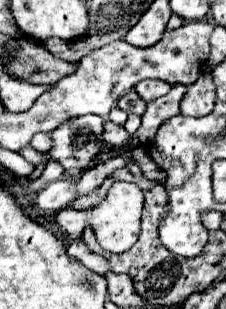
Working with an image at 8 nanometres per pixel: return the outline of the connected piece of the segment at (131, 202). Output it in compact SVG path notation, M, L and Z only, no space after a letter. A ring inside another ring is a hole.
M116 181L105 200L101 202L99 208L79 212L75 208L63 208L61 212L55 214L55 220L61 224L63 232L69 234L71 238L82 236L83 228L91 224L96 234L96 238L104 250L107 252L125 252L129 250L141 232L141 208L143 208L143 192L137 184L131 182Z

